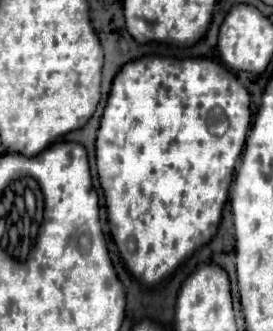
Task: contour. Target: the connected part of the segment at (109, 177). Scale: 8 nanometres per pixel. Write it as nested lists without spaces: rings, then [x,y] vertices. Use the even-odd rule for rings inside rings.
[[[142,56],[138,60],[132,60],[132,62],[124,64],[122,70],[116,74],[108,104],[106,104],[104,114],[102,114],[100,130],[98,130],[98,136],[96,136],[96,166],[98,166],[100,186],[102,186],[104,196],[106,196],[108,222],[110,222],[112,238],[118,244],[128,270],[140,282],[154,284],[154,282],[164,280],[166,276],[170,276],[176,270],[178,264],[188,260],[194,254],[196,248],[210,242],[210,238],[216,234],[220,218],[222,218],[224,204],[228,200],[232,174],[234,174],[236,162],[242,154],[250,129],[250,118],[252,118],[252,114],[250,114],[250,94],[248,94],[246,86],[236,76],[226,72],[226,68],[222,68],[218,62],[212,62],[208,58],[176,59],[162,56]]]

